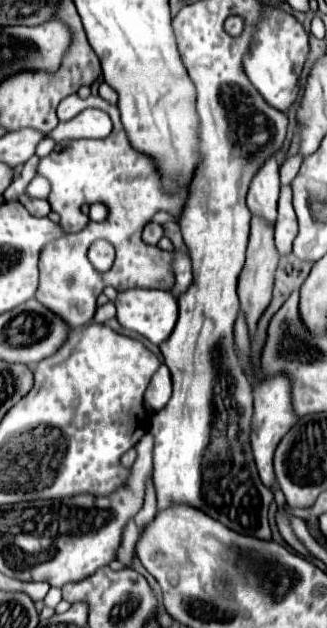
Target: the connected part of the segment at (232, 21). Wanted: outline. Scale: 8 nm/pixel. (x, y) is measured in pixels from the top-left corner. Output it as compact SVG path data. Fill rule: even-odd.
M228 16L226 22L224 22L224 30L230 36L240 36L242 30L244 30L244 18L242 16Z

